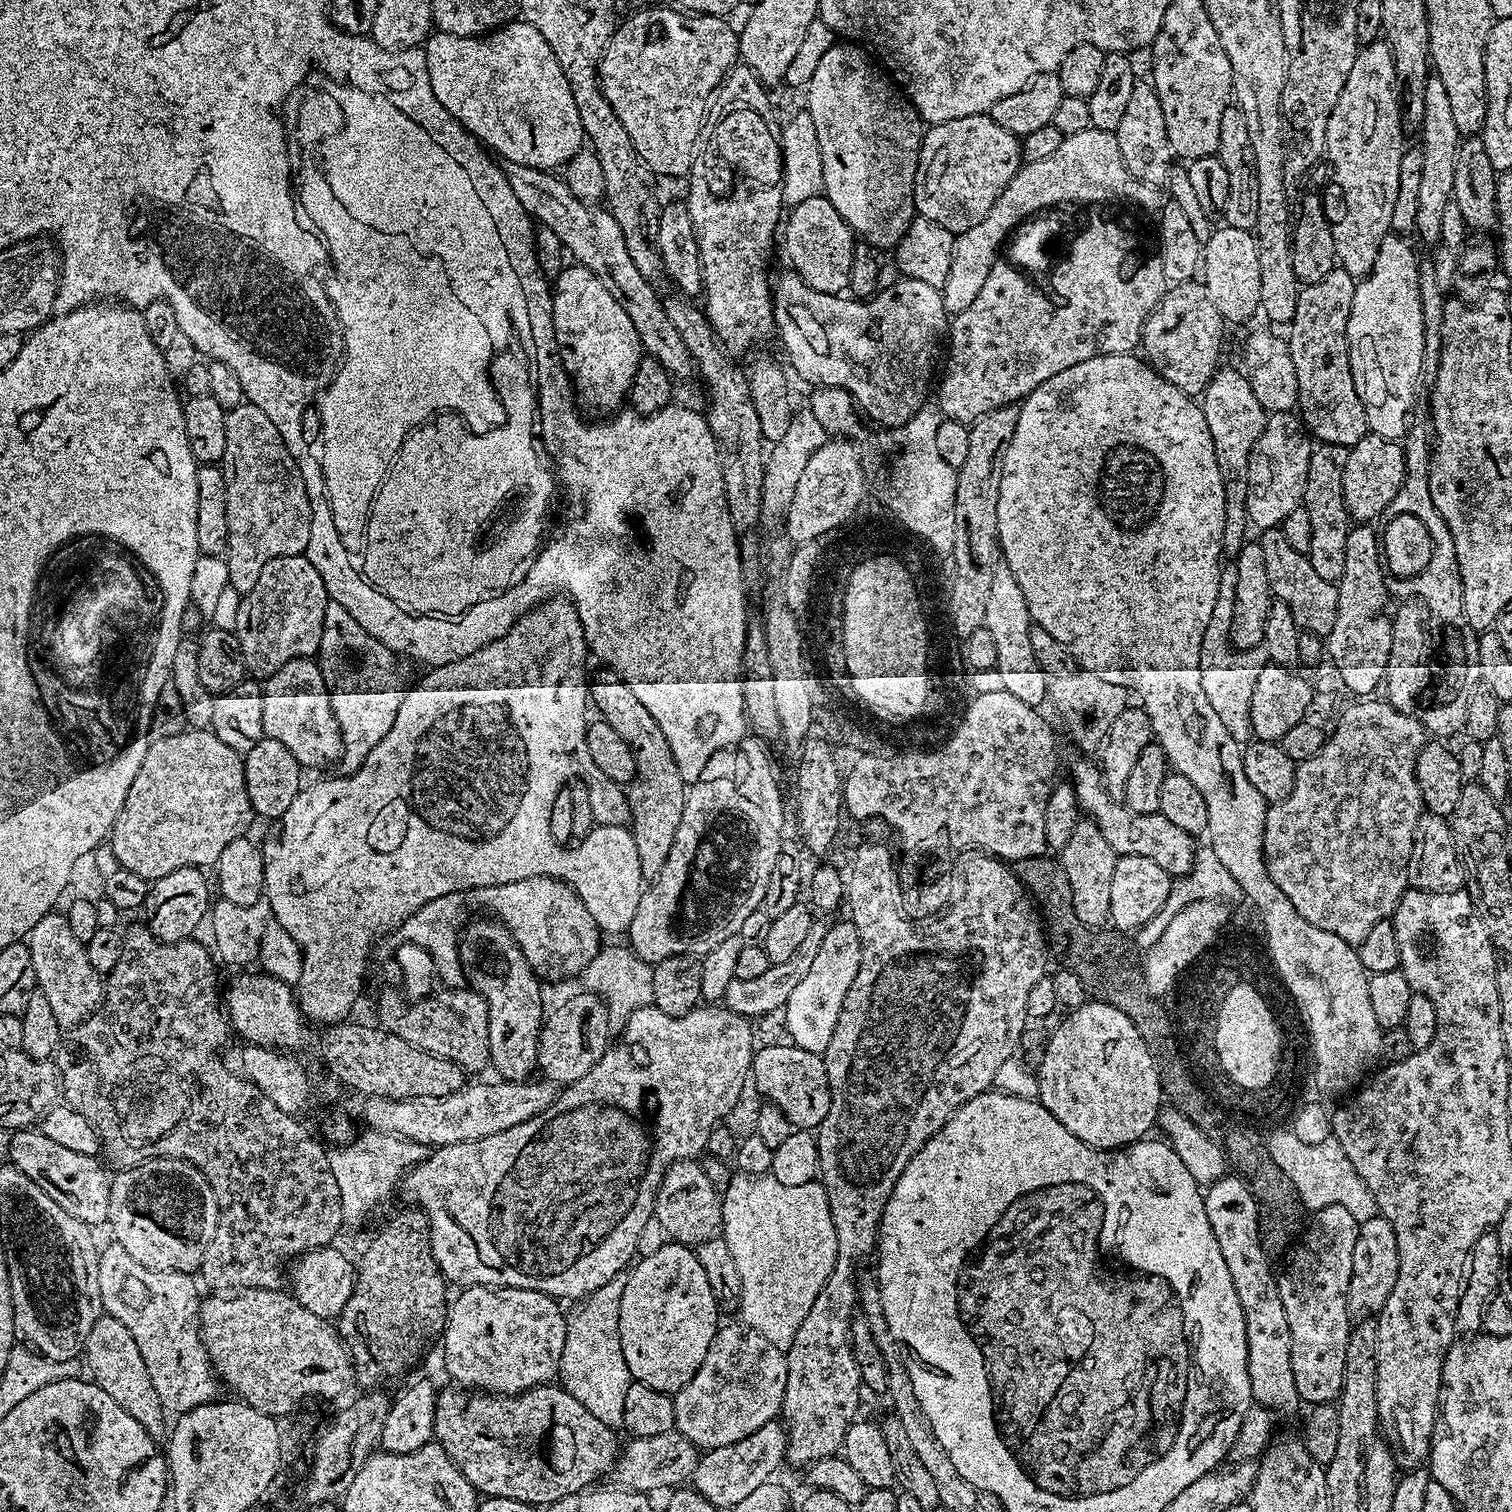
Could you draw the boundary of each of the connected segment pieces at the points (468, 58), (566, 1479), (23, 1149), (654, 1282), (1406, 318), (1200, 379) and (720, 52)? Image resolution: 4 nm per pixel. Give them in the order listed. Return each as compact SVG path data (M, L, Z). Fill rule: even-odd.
M513 19L483 36L459 36L436 30L422 47L430 86L438 102L501 161L556 170L567 165L574 154L581 151L586 137L578 106L574 106L574 94L570 94L570 82L566 82L566 74L562 74L562 66L558 66L558 58L554 58L550 42L546 42L546 38L542 38L542 34L538 34L527 20Z
M541 1384L539 1388L531 1388L525 1392L520 1392L516 1396L490 1396L487 1394L469 1394L464 1390L452 1390L456 1392L441 1391L436 1397L436 1413L434 1414L434 1436L446 1454L458 1466L458 1470L476 1488L477 1493L485 1497L497 1496L498 1498L514 1498L518 1502L526 1502L533 1506L547 1506L558 1502L567 1496L573 1496L575 1492L583 1492L591 1489L599 1476L604 1476L613 1471L618 1455L618 1443L616 1444L617 1433L606 1426L606 1422L598 1422L578 1398L574 1398L565 1388L553 1386L552 1384Z
M16 1130L11 1136L7 1159L14 1167L22 1170L32 1182L38 1182L38 1186L42 1186L42 1190L46 1190L66 1214L74 1214L74 1218L89 1226L108 1224L112 1180L104 1173L105 1165L96 1156L69 1150L67 1146L46 1138L46 1134L39 1130Z
M664 1242L661 1248L654 1249L649 1256L642 1256L631 1265L626 1290L622 1290L620 1299L622 1358L626 1358L626 1366L635 1383L645 1384L659 1392L675 1394L694 1378L695 1372L702 1366L718 1329L714 1294L710 1294L710 1282L706 1282L702 1262L698 1262L695 1251L689 1245Z
M1389 234L1382 246L1378 246L1378 258L1374 258L1370 274L1356 285L1348 323L1350 366L1358 398L1362 398L1366 410L1369 433L1397 442L1403 441L1404 433L1408 431L1410 413L1418 400L1416 383L1425 371L1422 366L1422 298L1418 290L1420 260L1404 240L1407 239L1403 235Z
M1196 278L1173 284L1165 291L1160 305L1144 324L1142 352L1147 363L1166 382L1178 386L1187 396L1199 397L1208 388L1220 360L1220 339L1226 323L1210 302L1206 286Z
M661 6L661 8L644 8L641 12L636 12L633 16L628 16L624 21L615 25L612 37L609 38L608 44L604 47L604 53L600 59L600 88L604 92L606 102L614 110L618 122L626 126L626 134L630 134L630 142L634 142L634 150L650 166L650 170L660 178L663 176L680 176L687 177L692 170L692 157L696 154L696 140L700 136L700 127L704 125L704 118L708 110L708 105L716 91L724 82L725 76L738 60L740 51L740 42L738 39L737 29L728 25L727 19L718 16L706 16L703 14L689 14L681 12L675 8Z

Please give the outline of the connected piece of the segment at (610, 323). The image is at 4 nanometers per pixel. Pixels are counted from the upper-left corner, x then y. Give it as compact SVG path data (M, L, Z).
M578 263L571 267L562 269L556 276L556 284L554 280L551 285L552 321L562 366L572 379L581 405L616 410L623 400L625 403L634 370L638 370L642 355L638 330L634 330L634 322L630 322L626 310L614 302L614 294L598 282L592 271Z

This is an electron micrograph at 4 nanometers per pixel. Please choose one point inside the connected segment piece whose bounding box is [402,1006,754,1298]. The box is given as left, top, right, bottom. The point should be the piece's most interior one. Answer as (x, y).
(557, 1204)

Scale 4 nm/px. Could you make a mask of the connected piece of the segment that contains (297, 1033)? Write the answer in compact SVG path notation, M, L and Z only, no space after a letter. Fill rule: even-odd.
M244 970L241 976L233 978L226 984L226 1015L230 1021L230 1028L233 1033L241 1036L241 1041L250 1044L259 1044L262 1048L275 1048L277 1050L292 1050L299 1044L308 1040L309 1025L300 1013L300 1006L293 989L283 984L278 978L269 976L260 970Z

